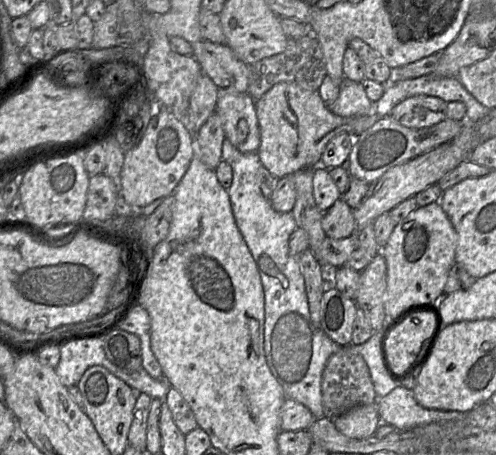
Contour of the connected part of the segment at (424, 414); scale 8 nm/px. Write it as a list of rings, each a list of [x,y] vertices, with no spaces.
[[[399,383],[385,397],[378,398],[375,403],[382,417],[382,422],[394,426],[397,430],[413,429],[434,422],[465,420],[468,413],[427,409],[420,406],[413,390]]]

